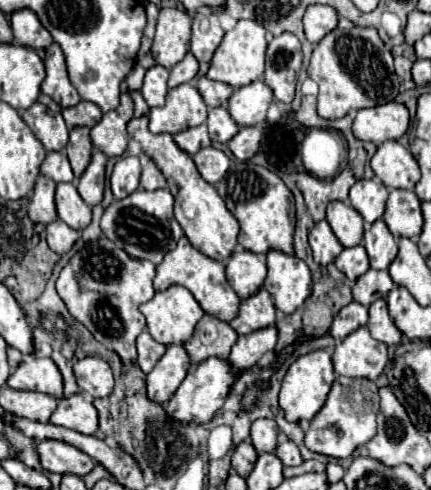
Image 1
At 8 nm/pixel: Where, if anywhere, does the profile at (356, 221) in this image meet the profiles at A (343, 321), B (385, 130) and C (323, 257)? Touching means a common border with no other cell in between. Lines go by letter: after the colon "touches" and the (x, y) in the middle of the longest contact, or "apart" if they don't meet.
A: apart
B: apart
C: touches (334, 233)

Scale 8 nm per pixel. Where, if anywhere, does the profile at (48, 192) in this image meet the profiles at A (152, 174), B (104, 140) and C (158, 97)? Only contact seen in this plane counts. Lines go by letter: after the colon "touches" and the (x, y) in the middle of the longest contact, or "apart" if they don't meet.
A: apart
B: apart
C: apart

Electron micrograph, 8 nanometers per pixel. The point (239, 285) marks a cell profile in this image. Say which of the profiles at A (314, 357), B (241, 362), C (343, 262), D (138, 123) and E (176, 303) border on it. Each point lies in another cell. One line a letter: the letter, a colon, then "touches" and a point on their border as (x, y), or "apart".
A: apart
B: apart
C: apart
D: touches (230, 254)
E: apart

